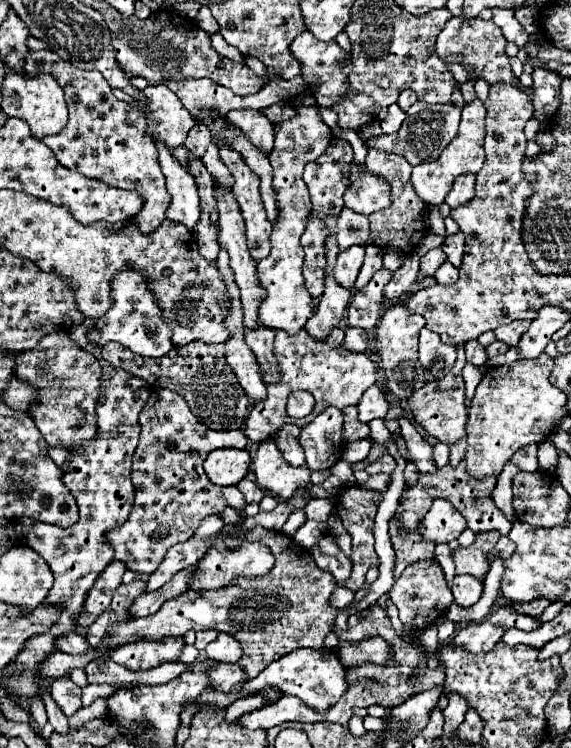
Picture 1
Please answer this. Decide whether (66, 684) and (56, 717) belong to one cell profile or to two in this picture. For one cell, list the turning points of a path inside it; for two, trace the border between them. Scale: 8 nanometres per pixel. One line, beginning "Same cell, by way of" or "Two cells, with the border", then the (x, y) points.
Two cells, with the border (48, 689), (56, 705), (68, 717)

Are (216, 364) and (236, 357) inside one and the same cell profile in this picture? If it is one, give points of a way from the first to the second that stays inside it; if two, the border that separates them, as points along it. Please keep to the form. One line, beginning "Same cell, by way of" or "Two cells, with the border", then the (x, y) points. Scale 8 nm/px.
Two cells, with the border (224, 343), (227, 364), (231, 367), (231, 370), (235, 372), (236, 377), (239, 379), (240, 385), (245, 389), (246, 397), (249, 397), (252, 402)

